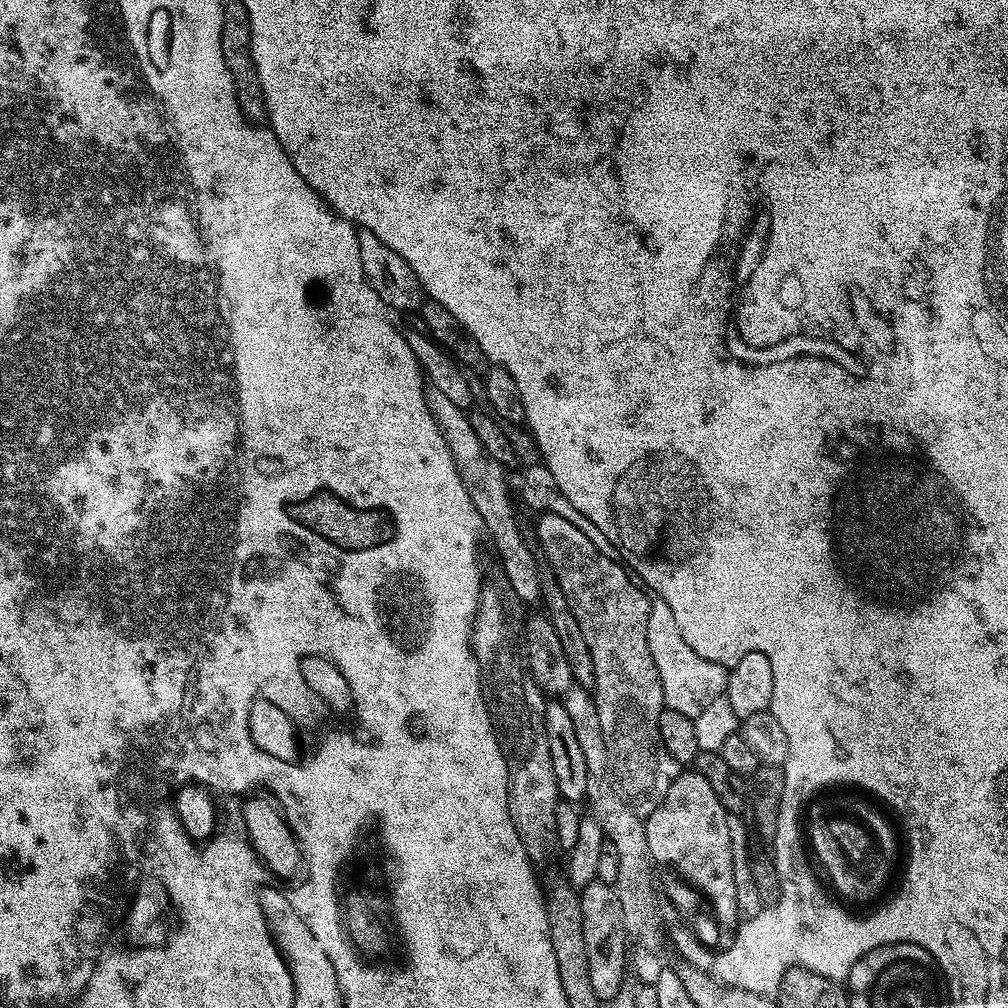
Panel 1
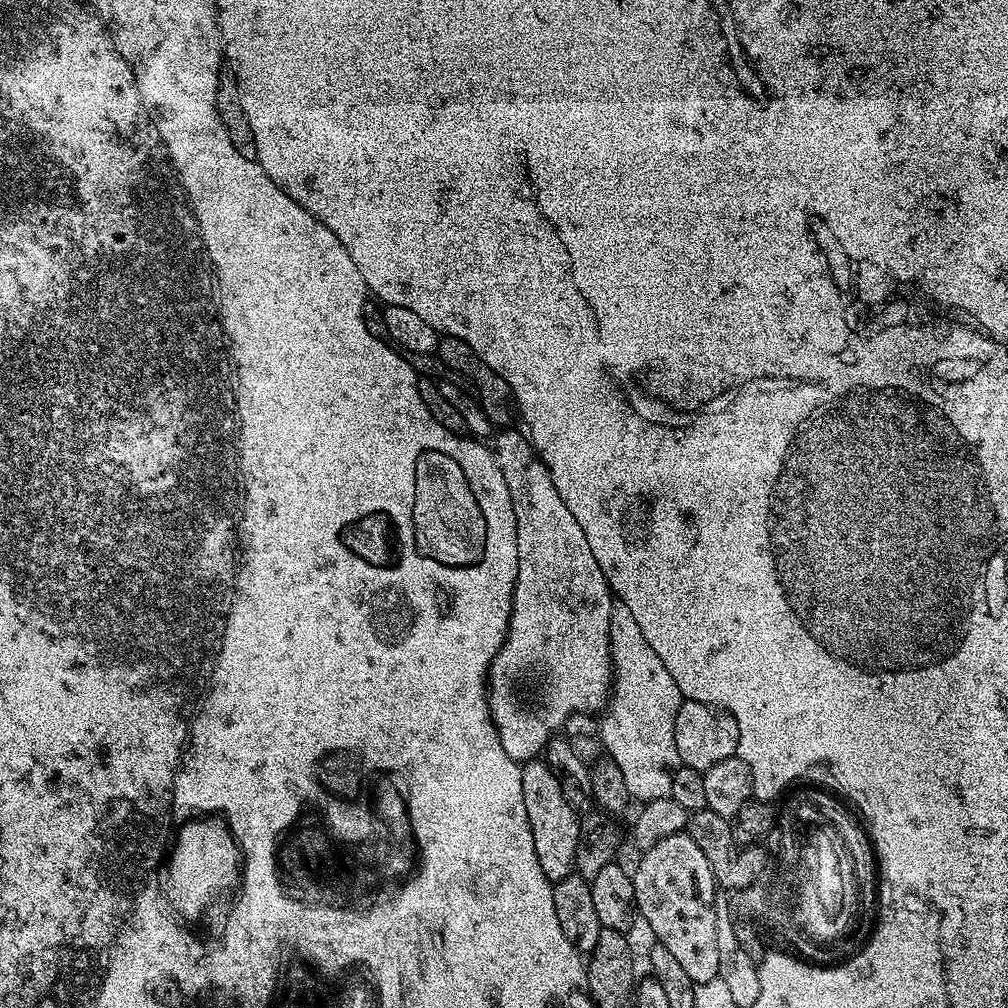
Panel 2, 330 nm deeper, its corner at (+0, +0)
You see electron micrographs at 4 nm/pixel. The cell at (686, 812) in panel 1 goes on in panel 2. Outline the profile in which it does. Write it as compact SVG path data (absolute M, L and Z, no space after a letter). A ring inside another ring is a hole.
M687 831L670 834L670 838L662 838L662 842L654 842L654 846L643 849L640 861L636 864L636 872L631 873L634 882L634 898L639 919L648 923L653 932L655 943L666 946L675 961L686 970L687 977L693 985L705 984L717 979L718 951L717 935L715 934L715 900L716 882L710 870L710 862L706 862L706 854L698 847L698 842L688 835Z

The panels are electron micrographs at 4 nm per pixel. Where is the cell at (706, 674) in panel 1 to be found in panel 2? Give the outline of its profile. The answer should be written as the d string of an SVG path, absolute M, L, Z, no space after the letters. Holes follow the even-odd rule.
M614 610L610 614L610 622L619 628L618 634L612 638L614 683L610 703L599 717L603 751L607 759L613 760L618 770L622 770L626 790L633 801L666 798L672 794L674 774L682 764L674 742L682 697L674 678L670 678L670 670L662 666L662 658L658 658L650 642L646 642L646 634L638 630L634 614ZM620 624L624 625L620 628ZM632 712L636 712L633 720Z

